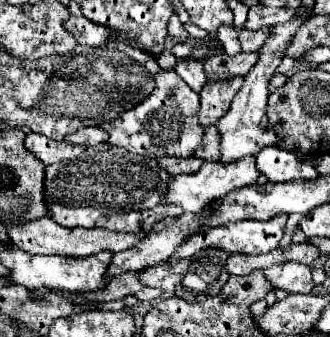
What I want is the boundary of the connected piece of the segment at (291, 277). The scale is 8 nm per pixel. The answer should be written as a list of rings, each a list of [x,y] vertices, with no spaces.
[[[278,263],[266,267],[264,277],[274,289],[284,289],[286,293],[310,293],[314,287],[310,267],[302,263]]]

